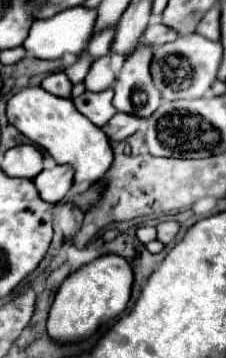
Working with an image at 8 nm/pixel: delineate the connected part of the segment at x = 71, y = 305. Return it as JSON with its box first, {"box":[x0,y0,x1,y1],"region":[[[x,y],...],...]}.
{"box":[47,254,133,342],"region":[[[103,254],[83,268],[71,272],[57,290],[57,296],[49,310],[47,332],[57,342],[77,342],[81,338],[91,336],[99,330],[101,324],[107,324],[115,316],[119,316],[131,296],[133,270],[129,262],[119,254]]]}

